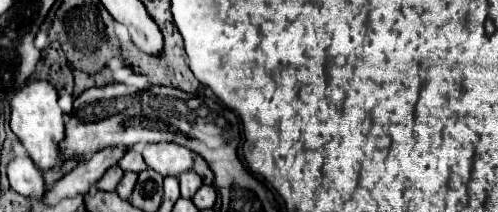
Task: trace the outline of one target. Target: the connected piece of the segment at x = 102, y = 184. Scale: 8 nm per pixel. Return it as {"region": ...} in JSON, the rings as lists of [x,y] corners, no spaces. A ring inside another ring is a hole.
{"region":[[[111,166],[111,168],[105,172],[105,176],[101,176],[101,178],[97,180],[97,184],[95,184],[95,186],[97,186],[97,190],[113,192],[121,178],[123,178],[123,170],[121,170],[119,166]]]}

